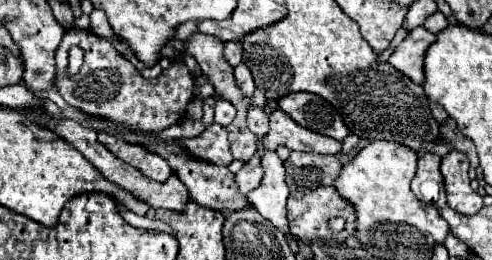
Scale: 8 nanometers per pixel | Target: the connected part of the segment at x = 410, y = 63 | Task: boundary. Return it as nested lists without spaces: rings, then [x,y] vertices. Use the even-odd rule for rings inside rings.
[[[423,27],[413,29],[409,37],[389,57],[389,63],[415,83],[423,83],[423,57],[431,41],[435,41],[433,33],[425,31]]]

